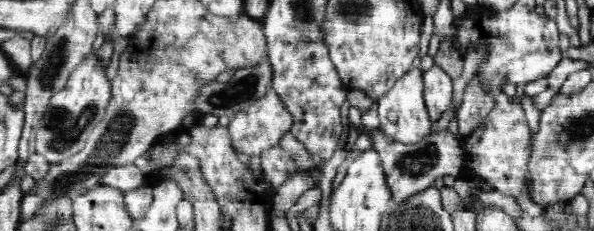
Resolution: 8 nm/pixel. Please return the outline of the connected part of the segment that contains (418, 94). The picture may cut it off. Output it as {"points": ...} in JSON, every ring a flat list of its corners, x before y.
{"points":[[409,67,408,71,381,97,377,99,379,129,395,141,415,143,430,133,432,118,425,99,425,73,421,67]]}

